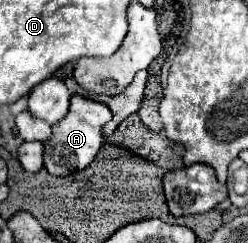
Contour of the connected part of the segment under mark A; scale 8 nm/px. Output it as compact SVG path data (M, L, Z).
M72 95L68 115L58 125L52 127L52 139L44 143L44 167L52 175L66 175L66 173L86 169L86 165L94 161L98 149L104 143L102 127L104 123L110 121L110 117L112 113L104 103L96 103L80 95Z

